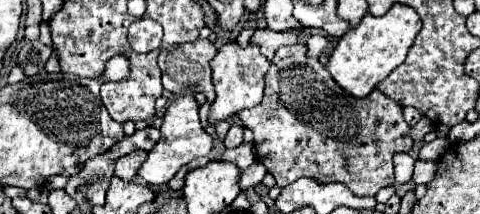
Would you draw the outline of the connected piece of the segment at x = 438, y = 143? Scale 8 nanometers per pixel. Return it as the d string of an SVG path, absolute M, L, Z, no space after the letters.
M447 136L435 138L435 140L429 142L429 144L423 144L423 148L421 148L421 152L419 152L419 160L437 160L437 158L441 158L441 156L447 152L449 144L451 144L451 142L449 142Z

